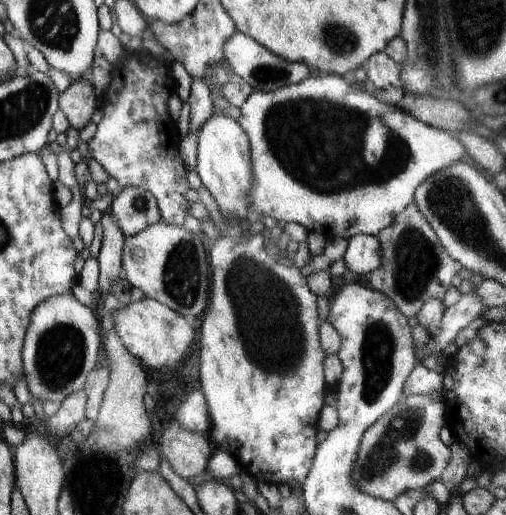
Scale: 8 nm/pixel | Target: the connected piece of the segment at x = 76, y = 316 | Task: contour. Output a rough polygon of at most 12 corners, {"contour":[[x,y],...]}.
{"contour":[[73,294],[35,307],[22,346],[33,399],[84,388],[101,328]]}

